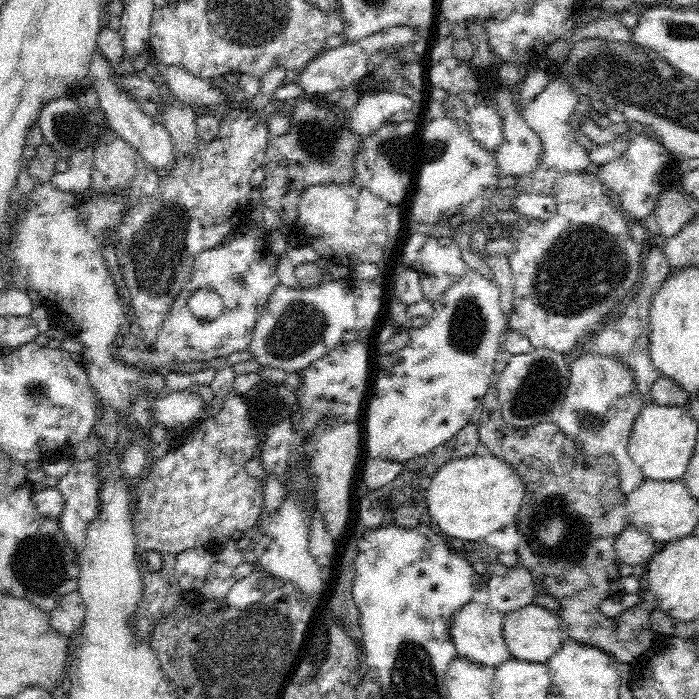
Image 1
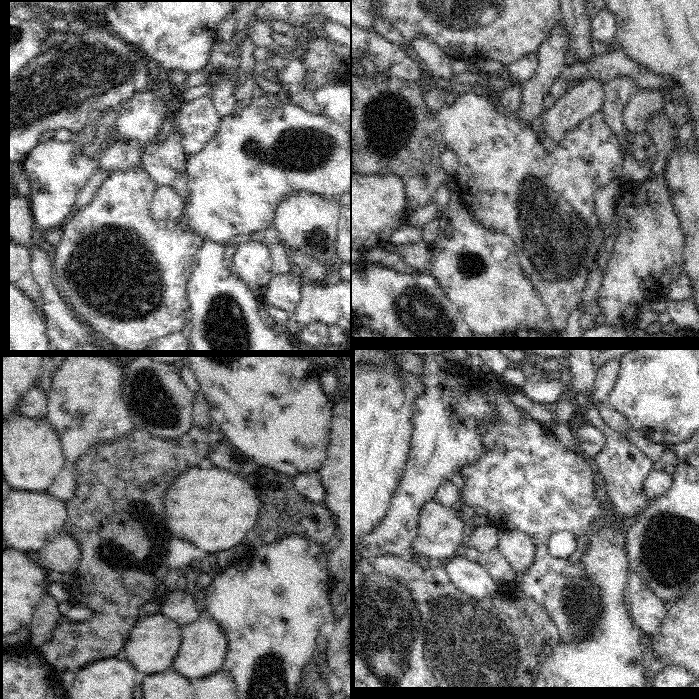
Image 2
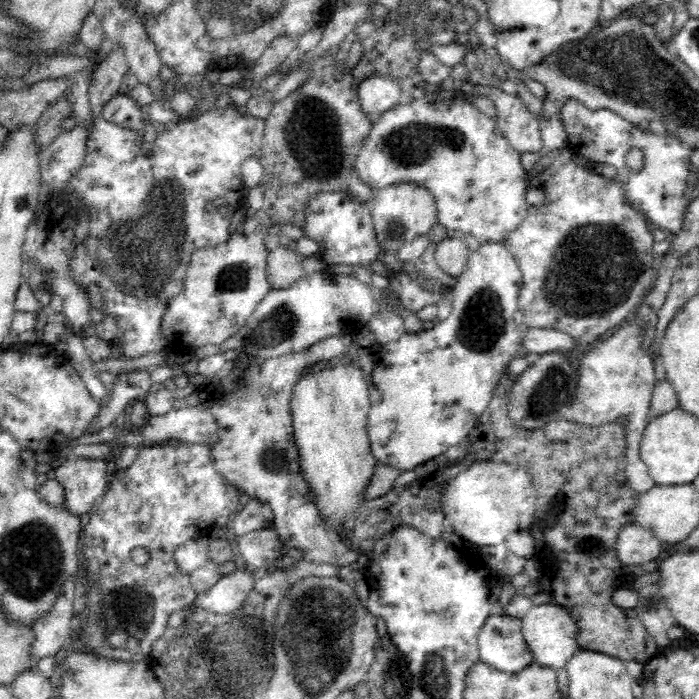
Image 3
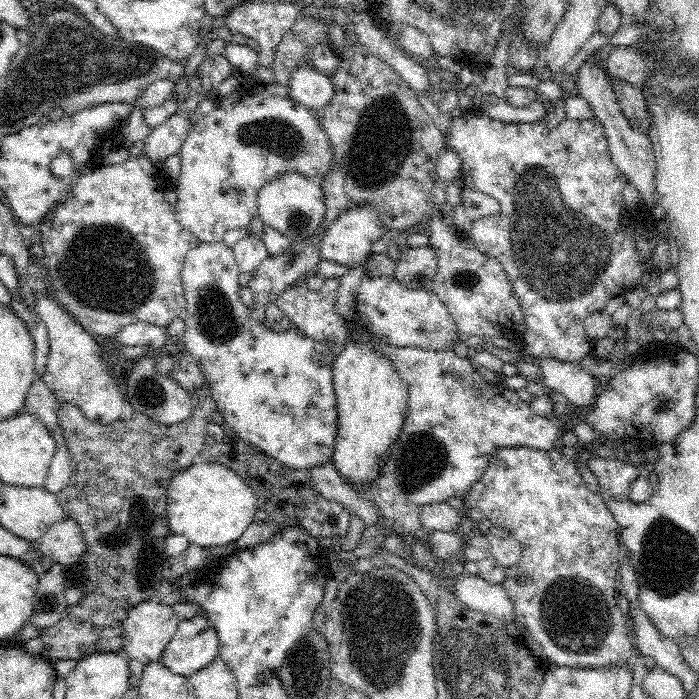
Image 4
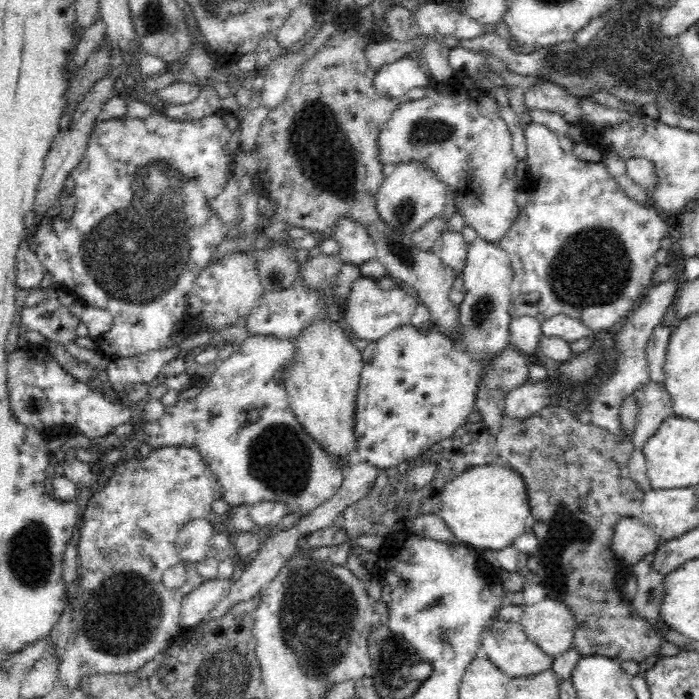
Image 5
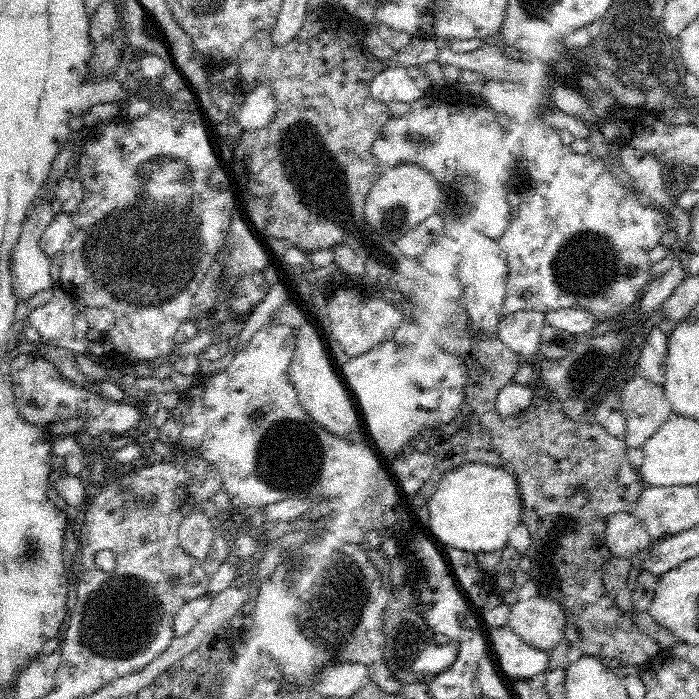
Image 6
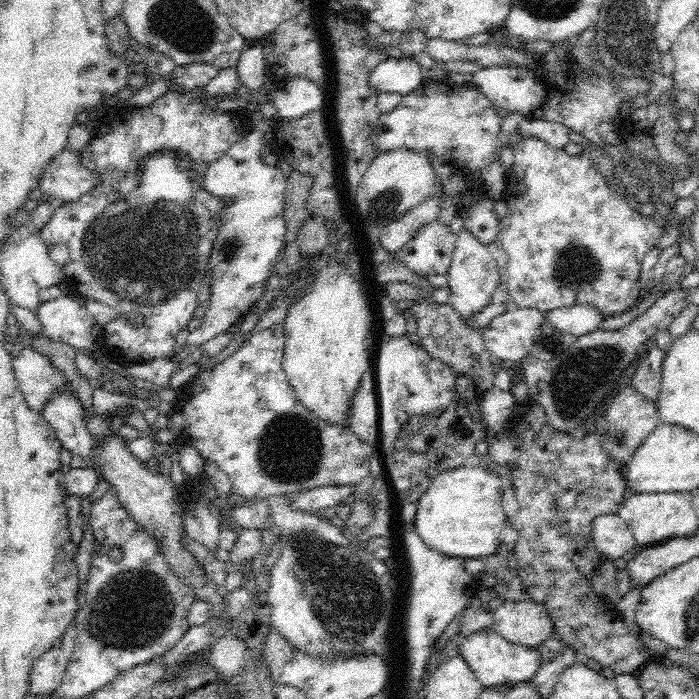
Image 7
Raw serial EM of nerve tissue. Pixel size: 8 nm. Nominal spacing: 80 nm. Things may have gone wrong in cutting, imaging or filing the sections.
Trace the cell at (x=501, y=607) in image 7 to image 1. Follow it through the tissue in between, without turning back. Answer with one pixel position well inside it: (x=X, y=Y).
(x=532, y=634)

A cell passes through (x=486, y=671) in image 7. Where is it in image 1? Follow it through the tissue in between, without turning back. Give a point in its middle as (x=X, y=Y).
(x=475, y=630)

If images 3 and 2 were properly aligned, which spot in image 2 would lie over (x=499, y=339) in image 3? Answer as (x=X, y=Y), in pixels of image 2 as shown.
(x=208, y=340)

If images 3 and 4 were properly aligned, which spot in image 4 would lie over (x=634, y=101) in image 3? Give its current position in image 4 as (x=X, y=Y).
(x=64, y=101)

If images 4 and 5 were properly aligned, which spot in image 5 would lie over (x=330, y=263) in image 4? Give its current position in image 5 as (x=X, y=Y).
(x=368, y=263)

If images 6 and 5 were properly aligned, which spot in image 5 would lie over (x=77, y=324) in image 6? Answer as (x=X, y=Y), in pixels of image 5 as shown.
(x=72, y=322)

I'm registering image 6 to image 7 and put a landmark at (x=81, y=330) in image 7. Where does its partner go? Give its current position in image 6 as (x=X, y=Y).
(x=78, y=333)

